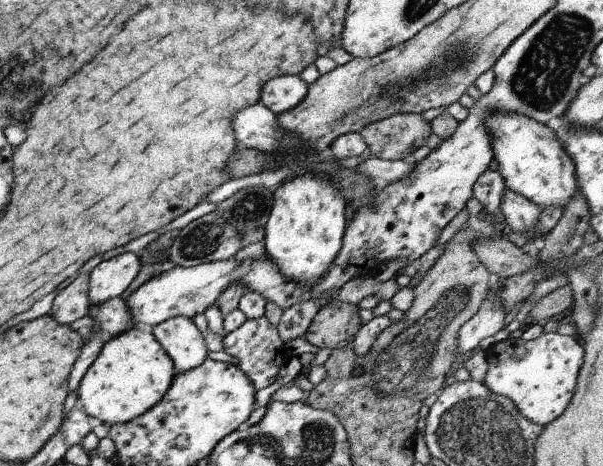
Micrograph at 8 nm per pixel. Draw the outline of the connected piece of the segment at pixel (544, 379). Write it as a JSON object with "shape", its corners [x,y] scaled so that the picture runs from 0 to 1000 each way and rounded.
{"shape":[[[902,715],[884,730],[864,725],[819,734],[801,755],[808,779],[804,828],[816,841],[849,858],[861,888],[889,912],[922,899],[942,869],[959,792],[965,783],[965,740],[959,721]]]}

